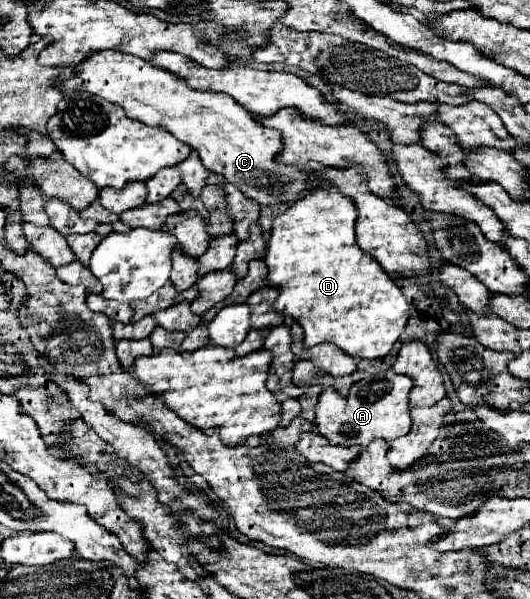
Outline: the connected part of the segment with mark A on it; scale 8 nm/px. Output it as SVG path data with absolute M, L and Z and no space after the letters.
M387 371L387 377L369 375L363 381L351 385L347 397L339 397L333 387L325 387L315 405L317 431L327 437L331 445L343 447L369 447L373 439L383 439L387 443L403 437L411 429L409 417L409 401L407 393L413 387L413 381L407 375L399 375L395 371Z

